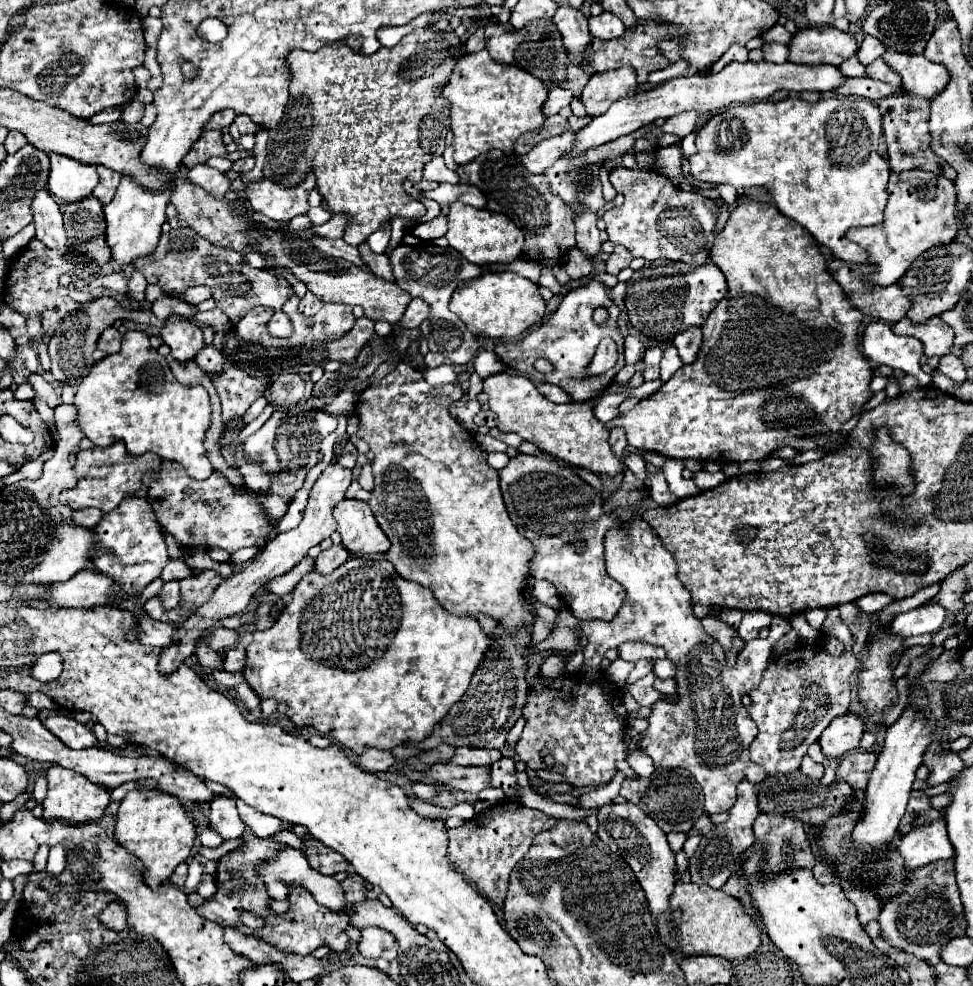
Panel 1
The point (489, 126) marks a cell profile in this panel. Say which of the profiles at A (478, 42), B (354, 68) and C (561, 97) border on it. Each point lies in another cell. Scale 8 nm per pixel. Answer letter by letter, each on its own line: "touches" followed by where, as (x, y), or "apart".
A: touches (475, 51)
B: touches (448, 104)
C: touches (544, 103)

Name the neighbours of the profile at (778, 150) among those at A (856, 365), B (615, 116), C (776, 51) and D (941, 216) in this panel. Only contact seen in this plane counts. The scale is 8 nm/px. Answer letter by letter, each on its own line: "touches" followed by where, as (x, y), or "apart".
A: touches (798, 224)
B: touches (741, 103)
C: apart
D: touches (870, 225)

